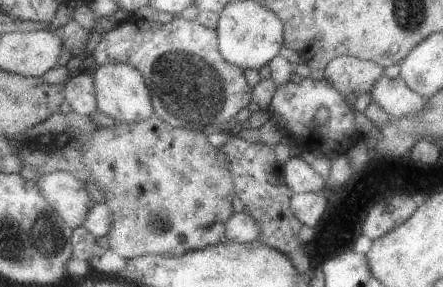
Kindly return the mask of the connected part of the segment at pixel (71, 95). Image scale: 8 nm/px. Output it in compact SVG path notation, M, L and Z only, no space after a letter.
M77 71L66 80L66 102L77 113L92 116L100 112L94 74Z

